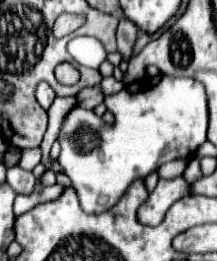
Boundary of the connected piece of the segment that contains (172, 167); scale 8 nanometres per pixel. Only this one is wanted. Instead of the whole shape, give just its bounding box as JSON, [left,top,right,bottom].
[158,162,186,180]

